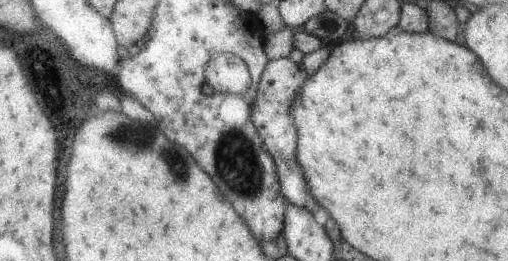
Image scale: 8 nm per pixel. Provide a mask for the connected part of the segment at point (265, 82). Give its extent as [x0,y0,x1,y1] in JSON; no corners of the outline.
[251,58,321,213]

